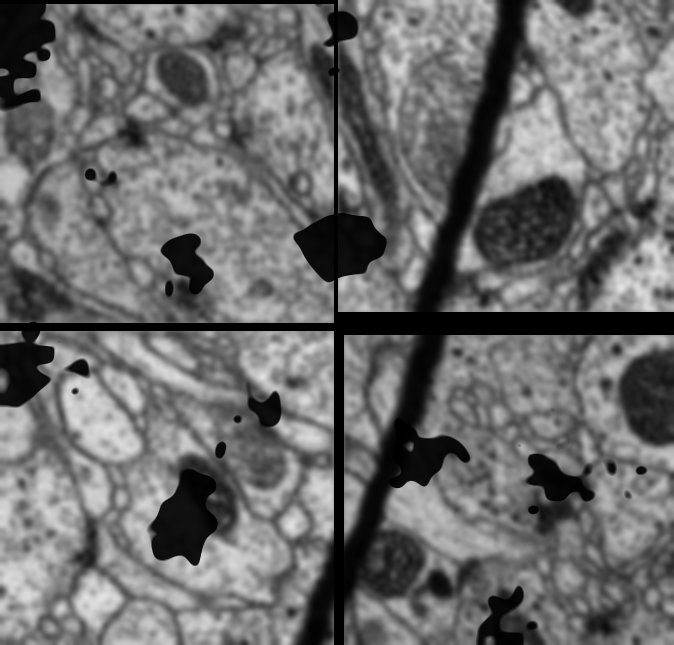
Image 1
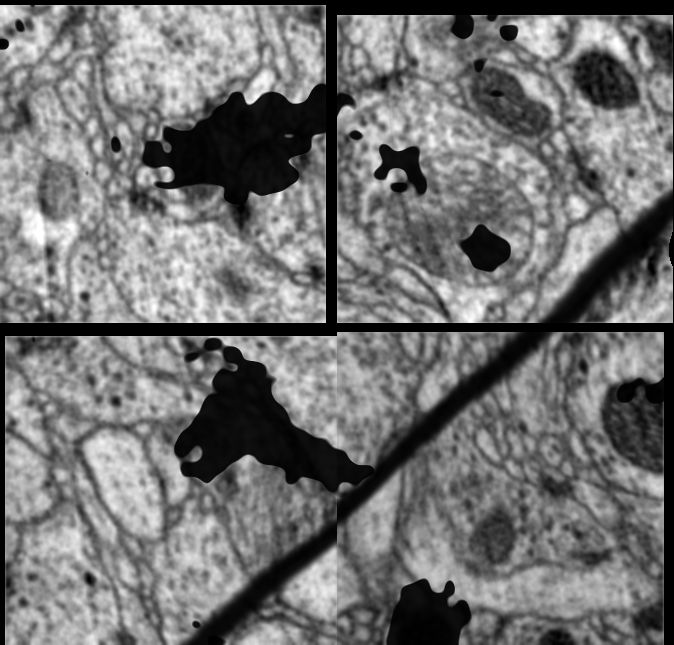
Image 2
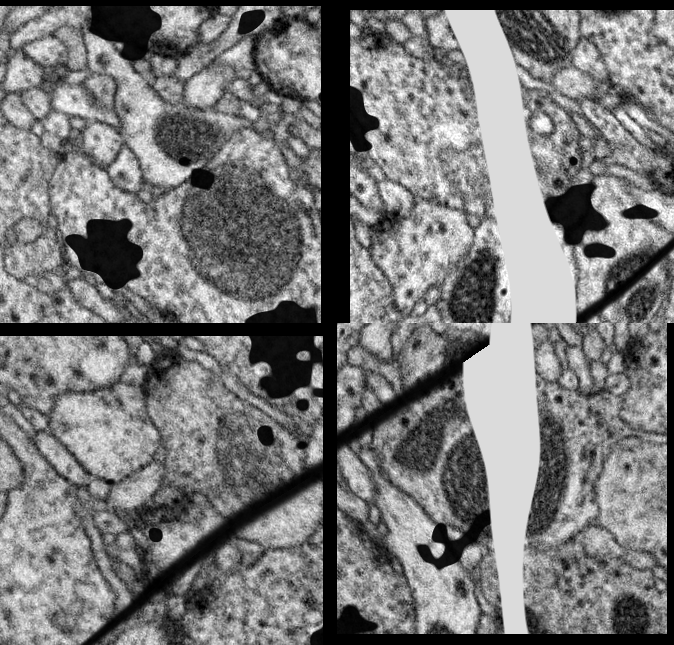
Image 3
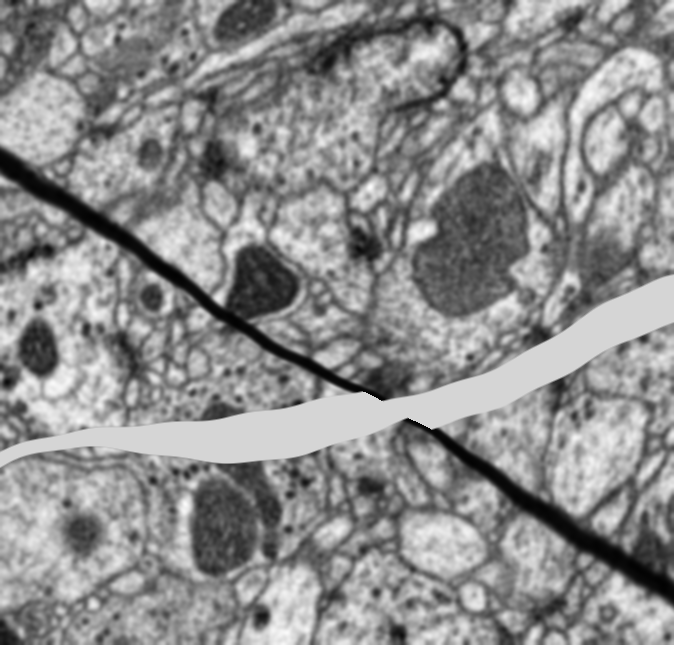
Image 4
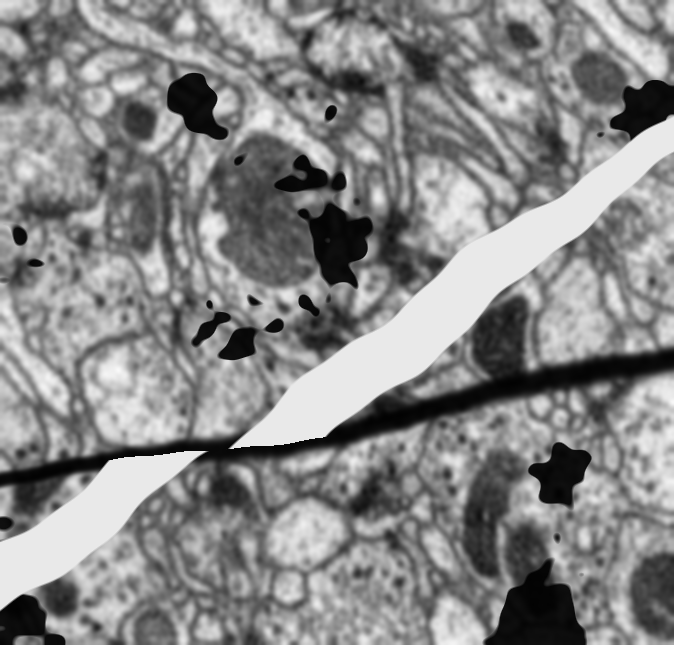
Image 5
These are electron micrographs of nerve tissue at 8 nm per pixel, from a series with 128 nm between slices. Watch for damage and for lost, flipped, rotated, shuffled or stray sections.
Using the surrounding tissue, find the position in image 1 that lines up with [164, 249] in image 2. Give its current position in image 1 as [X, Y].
[165, 185]

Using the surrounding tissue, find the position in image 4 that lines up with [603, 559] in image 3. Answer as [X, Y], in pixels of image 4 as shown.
[146, 582]

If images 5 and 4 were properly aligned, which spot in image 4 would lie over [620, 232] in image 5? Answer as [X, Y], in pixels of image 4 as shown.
[158, 174]

